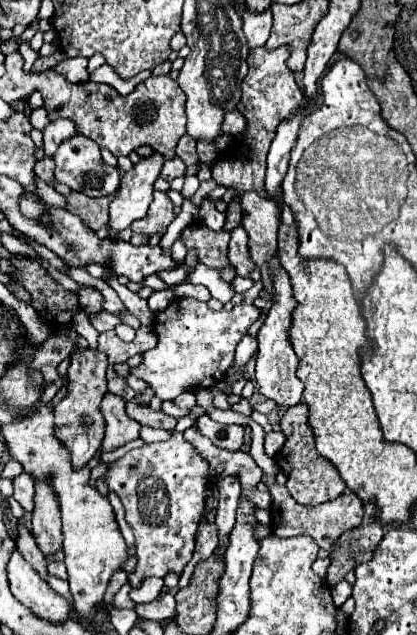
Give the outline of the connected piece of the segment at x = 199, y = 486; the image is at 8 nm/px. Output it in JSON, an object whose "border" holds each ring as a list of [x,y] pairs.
{"border":[[[175,433],[171,441],[147,443],[129,451],[109,465],[107,487],[113,489],[123,507],[125,519],[133,527],[137,547],[137,571],[129,575],[133,587],[145,577],[165,577],[169,571],[181,573],[195,551],[195,533],[205,519],[209,491],[209,461],[195,447]]]}

